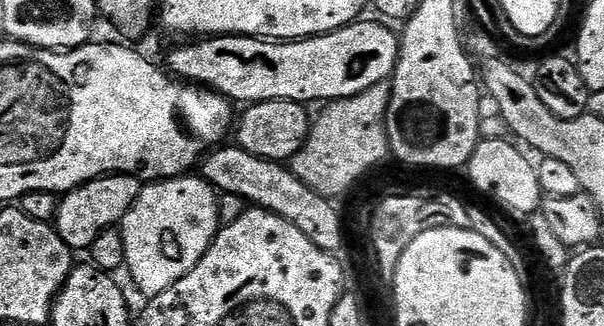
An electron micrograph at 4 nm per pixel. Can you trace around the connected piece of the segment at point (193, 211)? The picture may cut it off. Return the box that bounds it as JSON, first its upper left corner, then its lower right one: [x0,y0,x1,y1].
[121,175,221,298]

